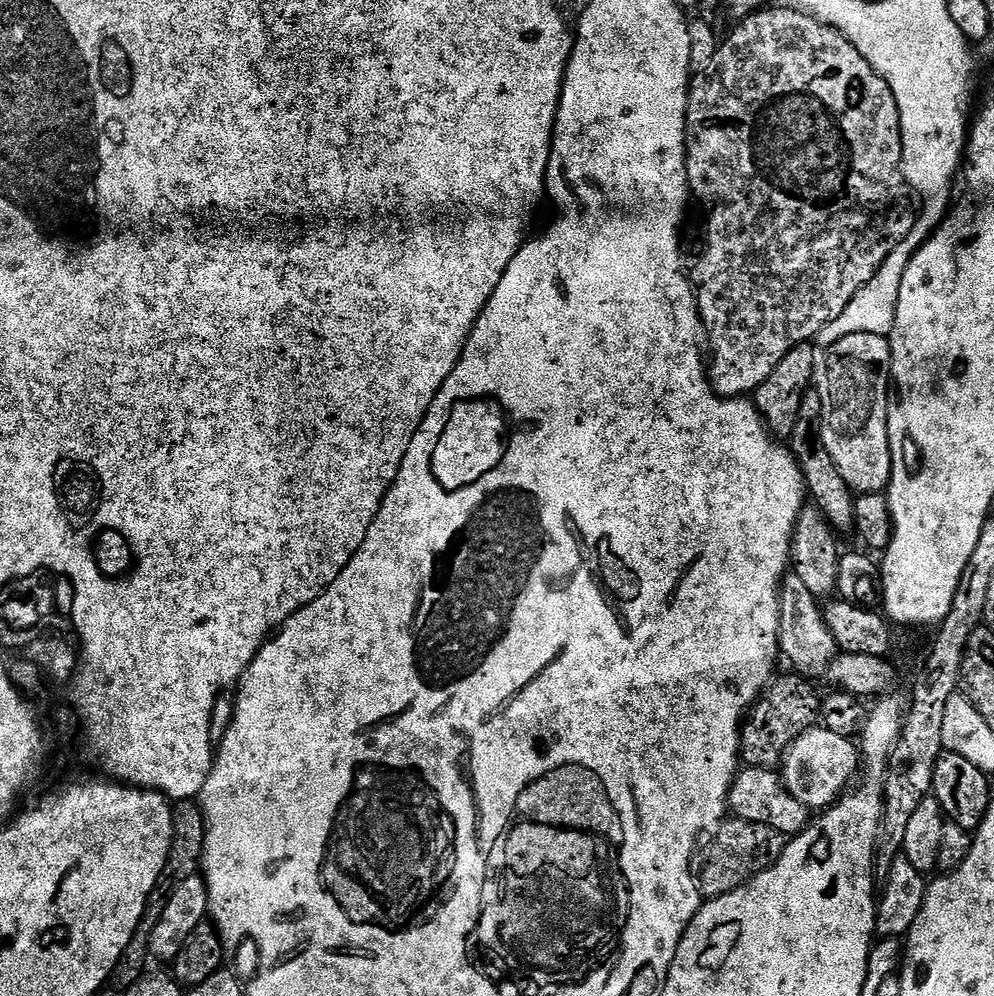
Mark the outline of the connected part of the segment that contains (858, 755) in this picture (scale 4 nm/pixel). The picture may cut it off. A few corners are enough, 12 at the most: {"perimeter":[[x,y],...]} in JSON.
{"perimeter":[[809,726],[785,753],[786,791],[832,807],[861,768],[855,739]]}

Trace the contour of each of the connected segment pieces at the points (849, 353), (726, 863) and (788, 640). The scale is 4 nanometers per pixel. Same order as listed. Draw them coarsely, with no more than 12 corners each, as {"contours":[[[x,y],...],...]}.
{"contours":[[[850,334],[816,362],[822,443],[856,494],[892,481],[892,345]],[[735,818],[721,823],[700,894],[725,896],[778,862],[784,833]],[[795,572],[782,585],[781,655],[801,675],[838,656],[819,599]]]}

